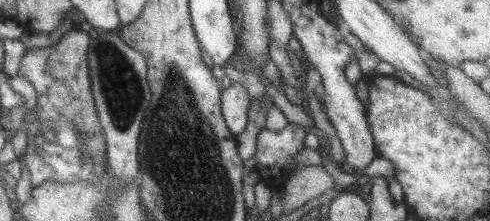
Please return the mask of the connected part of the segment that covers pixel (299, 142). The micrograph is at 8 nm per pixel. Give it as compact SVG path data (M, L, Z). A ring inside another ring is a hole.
M287 124L281 131L261 130L256 137L256 172L267 188L281 190L299 165L291 157L305 145L306 129L299 125Z

